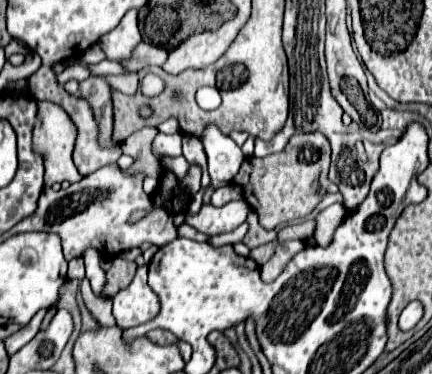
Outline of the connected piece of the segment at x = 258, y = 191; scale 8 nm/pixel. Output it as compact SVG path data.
M318 131L294 135L290 137L282 153L266 155L262 159L250 157L248 163L250 171L246 171L246 177L240 177L238 173L234 177L234 183L238 183L244 189L252 209L258 213L260 225L268 231L276 229L276 225L280 223L306 217L326 193L336 193L338 189L334 183L328 181L330 143Z

